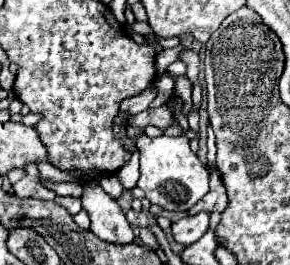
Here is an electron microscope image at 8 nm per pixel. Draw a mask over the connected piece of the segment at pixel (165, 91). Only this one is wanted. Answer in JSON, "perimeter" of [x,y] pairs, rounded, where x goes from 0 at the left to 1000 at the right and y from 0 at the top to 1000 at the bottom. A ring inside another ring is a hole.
{"perimeter":[[[569,272],[569,279],[555,279],[555,287],[534,302],[534,332],[541,332],[541,370],[528,377],[521,408],[541,408],[541,400],[555,400],[555,392],[562,392],[562,385],[583,370],[590,340],[603,332],[603,317],[597,317],[597,302],[583,294],[583,279]]]}

